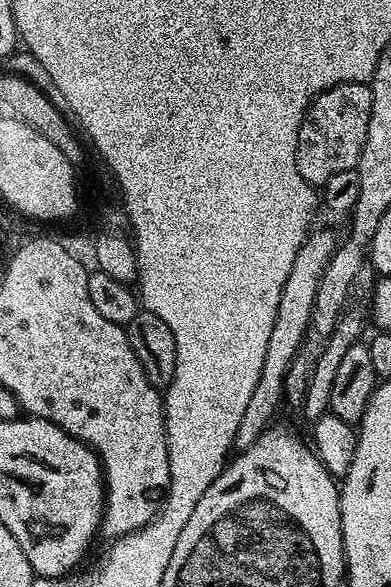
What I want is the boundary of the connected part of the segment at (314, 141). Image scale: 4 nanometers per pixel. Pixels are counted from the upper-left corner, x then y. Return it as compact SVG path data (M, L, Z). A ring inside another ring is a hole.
M346 82L337 84L325 92L321 92L311 102L307 115L301 120L301 128L297 136L297 172L309 185L321 188L329 180L329 176L337 176L337 172L345 172L358 167L359 157L365 148L365 140L369 132L369 116L373 108L373 92L366 82Z

